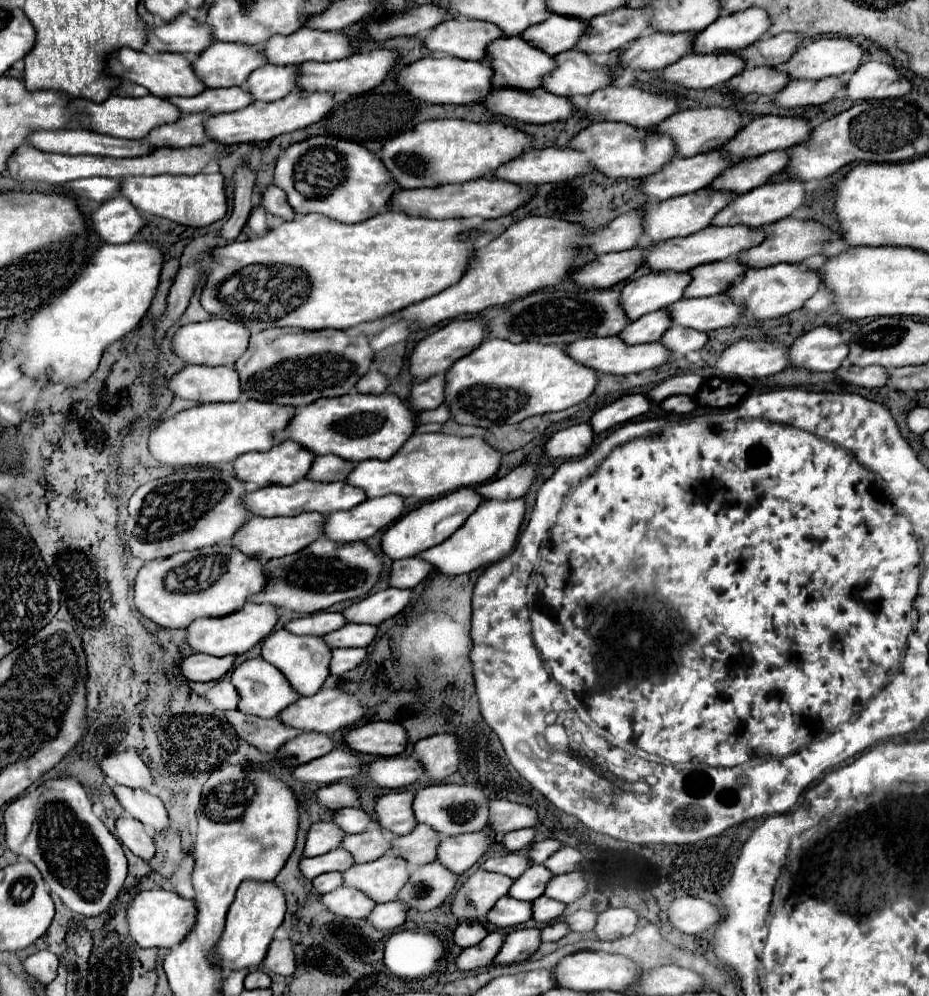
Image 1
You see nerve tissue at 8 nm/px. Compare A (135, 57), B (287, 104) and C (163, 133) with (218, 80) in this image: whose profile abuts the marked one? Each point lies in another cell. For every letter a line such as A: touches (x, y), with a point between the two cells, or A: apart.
A: touches (197, 75)
B: apart
C: apart

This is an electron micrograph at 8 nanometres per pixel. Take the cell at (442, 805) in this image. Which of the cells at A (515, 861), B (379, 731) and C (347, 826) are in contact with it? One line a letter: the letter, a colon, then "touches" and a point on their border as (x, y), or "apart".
A: apart
B: apart
C: apart

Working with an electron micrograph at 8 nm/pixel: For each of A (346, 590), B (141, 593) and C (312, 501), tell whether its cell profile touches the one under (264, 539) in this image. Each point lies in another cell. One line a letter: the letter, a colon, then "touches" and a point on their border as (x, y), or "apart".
A: touches (294, 552)
B: touches (245, 553)
C: touches (287, 515)

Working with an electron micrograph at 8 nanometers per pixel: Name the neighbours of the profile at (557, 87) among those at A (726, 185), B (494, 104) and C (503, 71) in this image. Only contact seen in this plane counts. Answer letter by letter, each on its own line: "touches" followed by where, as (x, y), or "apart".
A: apart
B: touches (557, 94)
C: touches (550, 72)

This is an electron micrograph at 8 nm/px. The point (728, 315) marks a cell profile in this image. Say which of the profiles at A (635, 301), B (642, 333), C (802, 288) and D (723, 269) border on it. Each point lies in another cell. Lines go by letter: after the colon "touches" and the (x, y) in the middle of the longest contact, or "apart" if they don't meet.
A: touches (674, 302)
B: touches (669, 315)
C: touches (736, 303)
D: touches (703, 296)

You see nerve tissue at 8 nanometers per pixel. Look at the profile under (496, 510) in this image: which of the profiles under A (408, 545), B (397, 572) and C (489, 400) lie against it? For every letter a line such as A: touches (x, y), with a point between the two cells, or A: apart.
A: touches (454, 532)
B: touches (427, 562)
C: apart

